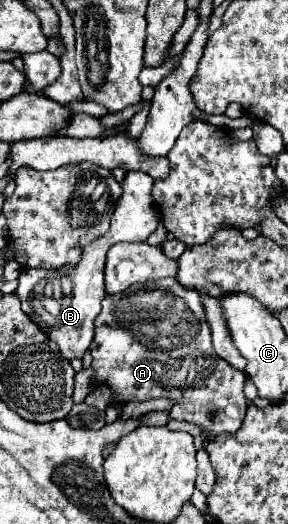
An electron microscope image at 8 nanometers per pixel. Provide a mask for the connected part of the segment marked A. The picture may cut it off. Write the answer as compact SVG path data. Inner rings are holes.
M176 279L138 283L122 293L106 295L102 301L102 313L94 319L94 327L96 335L90 345L90 353L92 369L96 371L96 389L84 399L84 403L106 409L112 403L128 403L134 399L148 401L166 395L178 401L170 411L172 419L192 421L204 429L210 429L212 435L236 433L236 429L240 429L248 409L244 397L246 375L216 357L200 293L180 285Z

